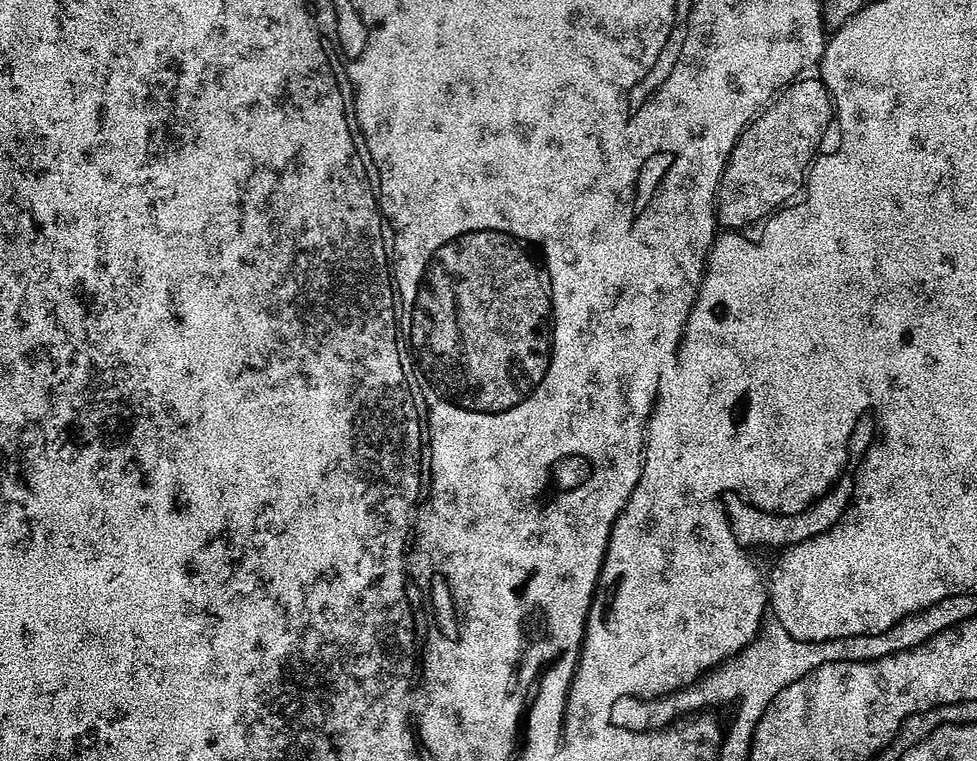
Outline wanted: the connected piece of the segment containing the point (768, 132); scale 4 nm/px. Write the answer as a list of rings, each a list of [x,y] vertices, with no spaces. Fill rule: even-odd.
[[[804,78],[784,89],[748,125],[734,146],[724,175],[720,177],[716,206],[719,227],[724,230],[748,230],[744,228],[763,225],[792,202],[799,192],[801,195],[812,161],[821,151],[820,143],[833,124],[832,96],[822,80]]]

